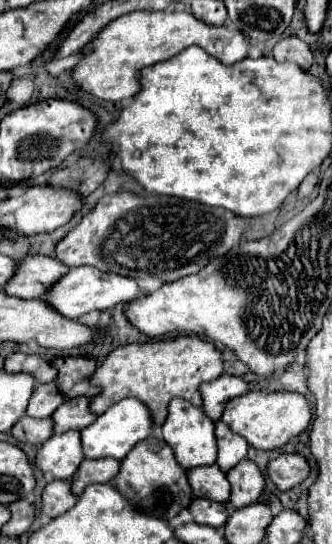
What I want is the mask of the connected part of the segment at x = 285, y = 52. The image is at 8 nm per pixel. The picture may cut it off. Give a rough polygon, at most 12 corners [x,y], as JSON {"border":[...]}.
{"border":[[296,37],[276,43],[280,63],[292,61],[302,71],[312,67],[312,51]]}

